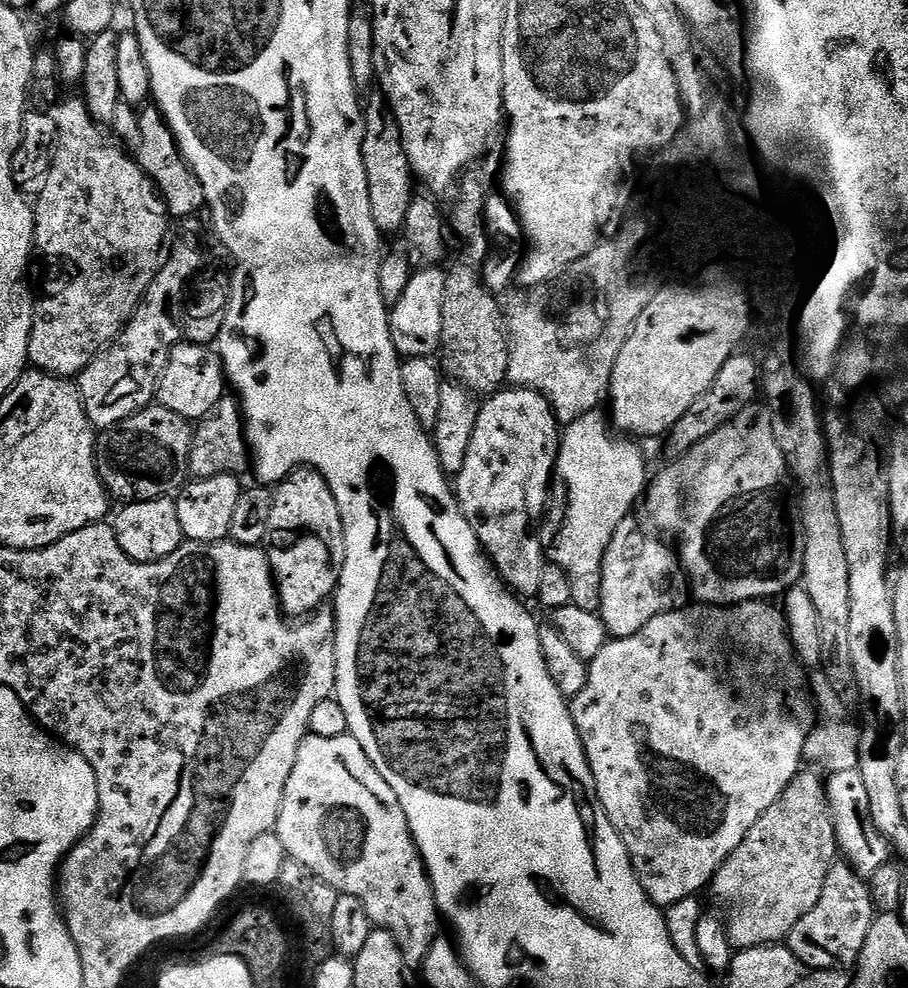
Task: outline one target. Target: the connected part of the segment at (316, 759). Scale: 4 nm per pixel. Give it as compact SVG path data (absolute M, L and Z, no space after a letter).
M309 734L304 737L298 750L298 758L294 762L294 770L290 770L290 778L286 782L286 790L282 794L282 806L280 807L278 822L274 831L276 837L282 842L285 853L292 860L296 861L305 873L313 872L316 875L313 877L319 883L332 887L341 896L358 898L358 902L362 902L362 906L366 906L366 914L371 918L373 925L376 928L384 928L392 935L394 942L398 944L398 950L404 956L405 965L423 965L424 956L430 950L432 943L437 939L440 932L438 931L440 924L442 925L442 917L436 909L436 899L432 893L432 883L428 881L428 870L424 866L424 860L420 856L420 851L416 849L412 831L406 822L404 811L394 794L394 790L390 790L390 786L386 786L386 778L382 778L382 774L378 774L378 770L374 770L370 758L366 758L366 750L362 750L362 746L358 746L358 742L353 736L345 734L338 738L318 738Z

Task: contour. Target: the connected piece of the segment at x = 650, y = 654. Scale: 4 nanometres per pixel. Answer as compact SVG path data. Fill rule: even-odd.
M749 602L747 604L733 604L731 606L696 606L700 608L684 608L664 612L661 616L650 618L650 622L646 622L646 626L642 626L642 630L638 630L638 634L630 634L621 640L609 639L608 645L598 654L598 658L594 658L588 664L588 681L586 686L582 686L580 693L570 700L570 711L572 713L572 721L576 727L576 733L580 739L580 745L584 747L584 757L588 759L588 769L592 775L592 784L596 788L596 796L600 800L602 810L606 814L606 818L614 826L614 830L622 838L622 842L626 846L629 858L632 859L632 868L640 878L640 884L644 887L644 892L653 904L661 909L667 910L674 902L682 902L682 898L687 896L696 896L700 891L707 889L711 885L712 877L716 871L724 864L724 859L737 848L742 842L742 838L746 838L746 834L750 834L750 826L754 826L754 822L758 822L758 818L762 818L762 814L766 814L766 810L770 810L770 806L774 806L774 802L778 802L778 798L782 794L782 790L786 790L786 786L790 786L792 779L802 770L802 761L804 760L803 748L806 746L807 738L811 734L814 727L812 721L812 710L814 711L813 701L810 699L809 693L803 692L800 688L748 688L748 648L754 655L760 656L760 664L764 668L776 668L780 664L780 660L793 659L794 649L786 627L786 617L779 607L771 608L768 602Z

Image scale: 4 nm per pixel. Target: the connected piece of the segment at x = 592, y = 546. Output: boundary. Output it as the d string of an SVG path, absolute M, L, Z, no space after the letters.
M600 410L587 412L559 433L554 471L554 496L560 499L560 525L557 526L552 541L546 545L547 559L562 569L568 579L572 603L582 610L591 612L596 612L599 607L600 570L606 546L614 530L629 515L628 507L636 498L638 500L641 497L642 489L650 480L648 468L644 465L644 456L636 445L639 443L620 434L613 435L606 427L606 416L602 413Z

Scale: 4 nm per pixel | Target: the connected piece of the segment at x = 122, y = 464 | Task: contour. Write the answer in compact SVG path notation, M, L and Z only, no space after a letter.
M159 406L143 408L130 418L103 429L96 438L96 469L100 481L108 489L109 497L113 501L120 500L119 502L124 504L132 504L135 500L159 500L175 493L178 485L185 479L183 476L188 472L193 431L193 425L186 418L174 414L174 410Z

